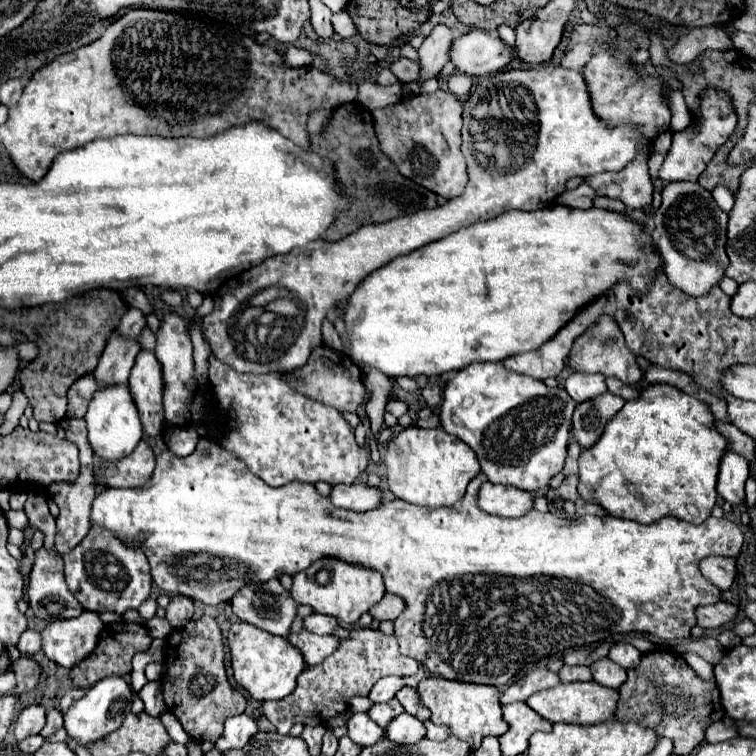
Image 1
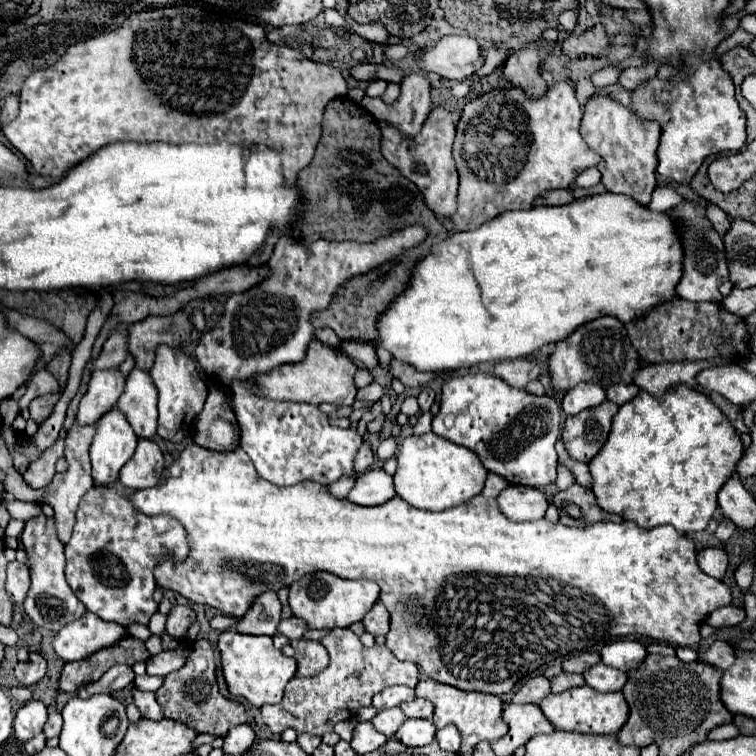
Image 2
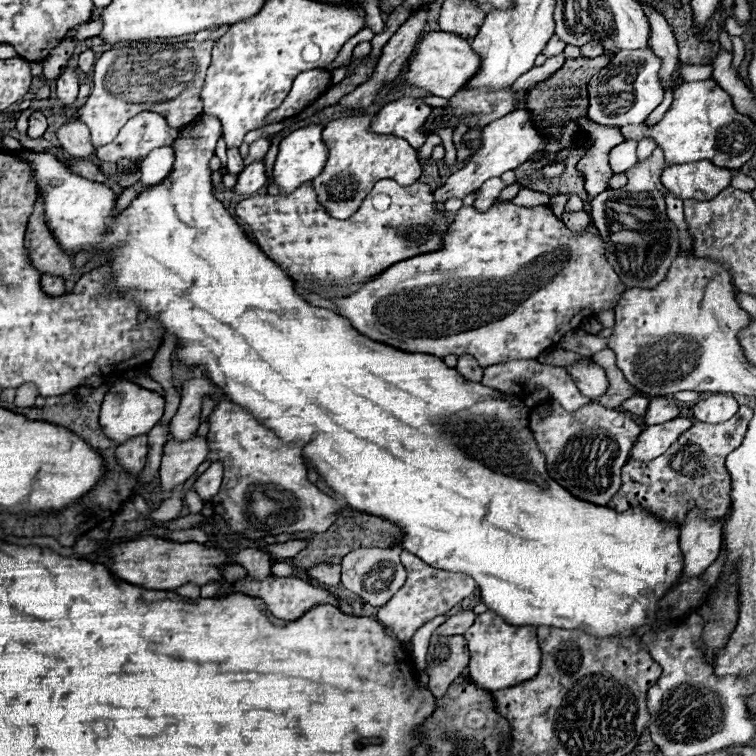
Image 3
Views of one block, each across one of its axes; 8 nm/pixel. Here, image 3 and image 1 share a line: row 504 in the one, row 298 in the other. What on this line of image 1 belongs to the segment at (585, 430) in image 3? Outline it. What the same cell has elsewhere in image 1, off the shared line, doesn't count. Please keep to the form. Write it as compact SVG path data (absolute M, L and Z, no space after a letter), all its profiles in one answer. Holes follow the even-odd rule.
M598 298L594 300L592 304L588 304L586 308L582 308L576 318L572 322L568 322L552 340L548 340L546 344L542 344L540 348L536 350L530 350L530 352L524 352L524 354L518 354L518 356L510 356L506 360L502 360L502 364L508 368L508 370L516 370L518 374L524 374L524 376L534 376L538 380L546 380L550 376L558 376L562 372L562 368L566 366L566 360L568 360L568 354L570 354L570 348L572 348L572 342L576 336L580 336L582 332L586 332L602 314L604 314L604 306L606 306L606 298Z

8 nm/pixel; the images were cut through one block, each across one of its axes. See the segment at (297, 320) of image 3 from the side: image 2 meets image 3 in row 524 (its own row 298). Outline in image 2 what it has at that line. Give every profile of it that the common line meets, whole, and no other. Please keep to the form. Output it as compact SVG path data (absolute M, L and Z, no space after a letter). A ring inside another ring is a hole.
M604 192L604 194L574 200L564 206L540 206L532 210L504 212L476 230L454 232L444 242L432 246L430 254L414 266L410 286L406 288L406 292L400 294L400 298L396 298L392 306L388 306L386 314L378 318L380 346L384 346L394 358L408 362L422 372L458 370L458 368L478 366L482 362L514 360L514 358L528 356L546 344L556 344L568 338L578 326L596 320L600 316L614 316L624 324L634 322L642 314L654 310L658 304L676 298L676 284L680 282L680 278L682 278L682 244L678 242L678 234L674 230L674 218L670 218L670 212L656 212L650 210L648 206L638 206L634 198L626 198L624 194Z

